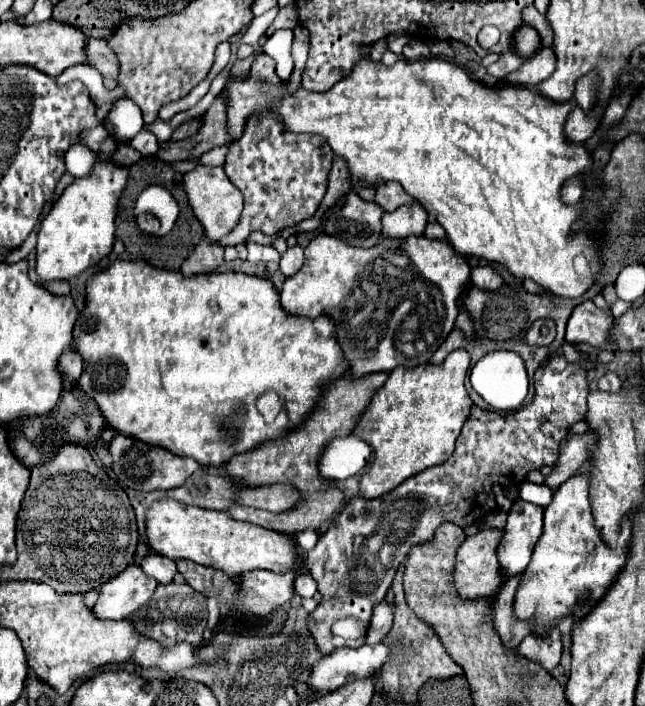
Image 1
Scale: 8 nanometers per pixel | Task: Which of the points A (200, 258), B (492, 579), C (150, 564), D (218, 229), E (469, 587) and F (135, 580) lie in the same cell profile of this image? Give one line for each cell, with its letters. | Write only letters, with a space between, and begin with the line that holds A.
A
B E
C
D
F

